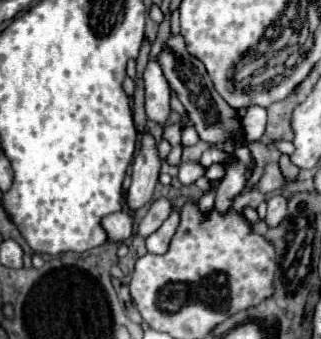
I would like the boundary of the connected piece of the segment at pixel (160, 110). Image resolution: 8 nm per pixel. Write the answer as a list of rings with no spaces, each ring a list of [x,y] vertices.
[[[149,60],[143,72],[143,80],[145,80],[147,118],[157,124],[165,124],[171,114],[171,104],[169,104],[171,90],[169,90],[169,82],[165,80],[163,70],[157,60]]]

